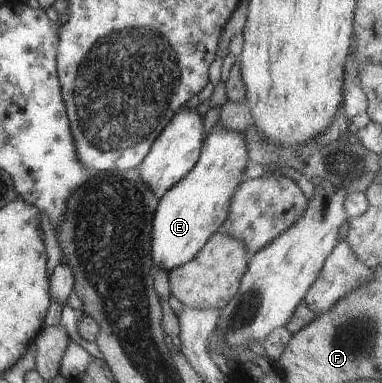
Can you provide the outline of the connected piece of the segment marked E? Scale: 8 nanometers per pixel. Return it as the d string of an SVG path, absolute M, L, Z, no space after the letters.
M217 124L204 137L195 166L157 203L151 241L151 258L156 268L170 272L189 262L213 234L222 230L231 208L231 198L246 177L247 161L247 141L242 132L225 130Z

